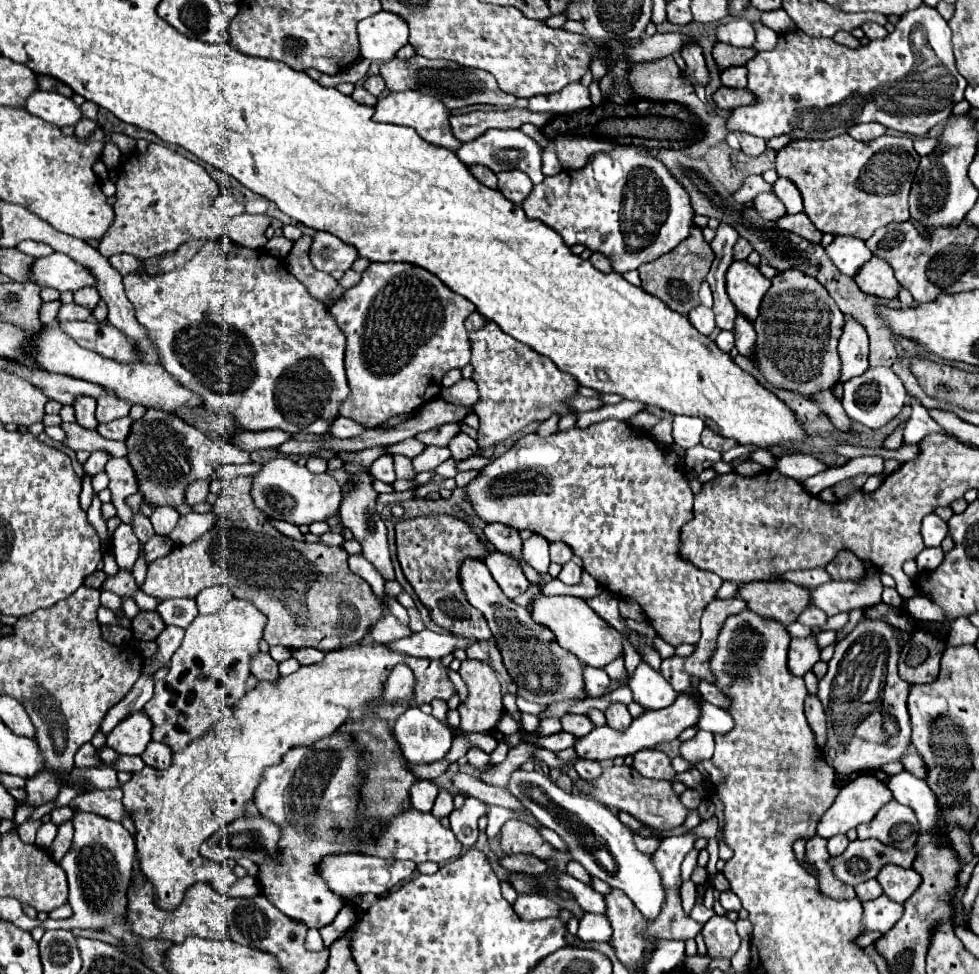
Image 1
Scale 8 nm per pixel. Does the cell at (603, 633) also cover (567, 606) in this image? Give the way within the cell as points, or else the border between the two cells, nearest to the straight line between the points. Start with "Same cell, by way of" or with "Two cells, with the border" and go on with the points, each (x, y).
Same cell, by way of (583, 626)

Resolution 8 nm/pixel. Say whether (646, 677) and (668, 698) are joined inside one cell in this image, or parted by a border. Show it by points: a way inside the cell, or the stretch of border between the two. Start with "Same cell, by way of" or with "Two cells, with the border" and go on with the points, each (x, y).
Same cell, by way of (668, 697)

